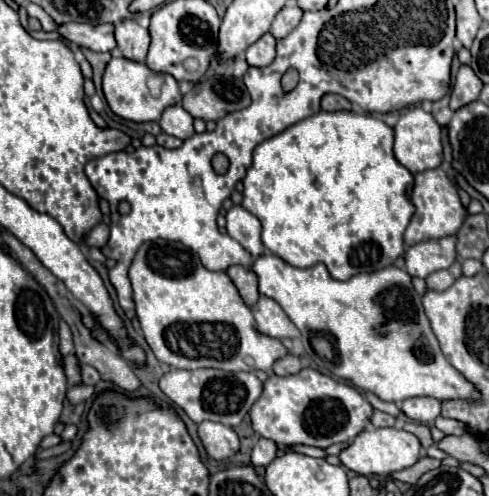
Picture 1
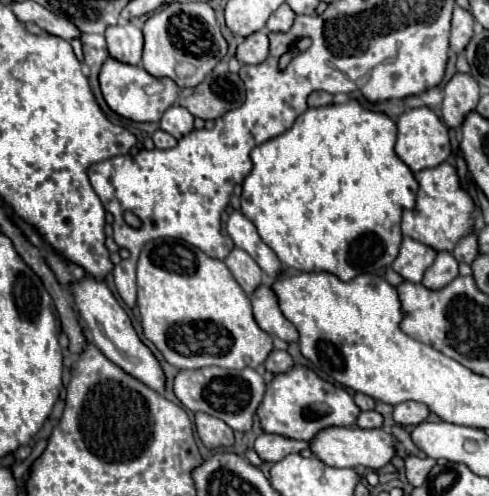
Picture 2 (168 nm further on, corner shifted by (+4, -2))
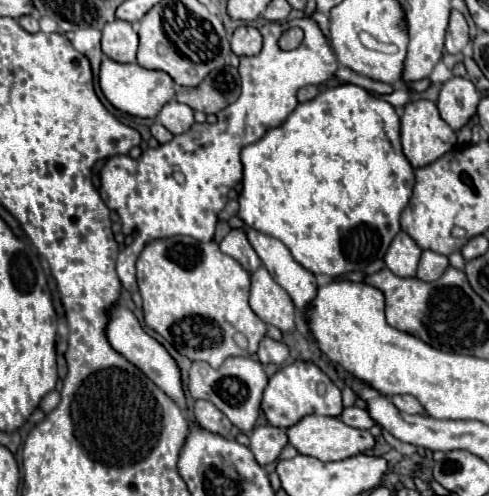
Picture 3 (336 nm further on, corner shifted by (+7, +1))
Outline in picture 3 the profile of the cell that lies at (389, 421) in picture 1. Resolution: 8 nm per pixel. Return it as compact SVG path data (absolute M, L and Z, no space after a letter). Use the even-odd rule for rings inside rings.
M345 407L343 413L339 415L339 419L349 425L349 427L355 427L355 429L369 429L375 421L369 417L369 413L365 413L365 409L359 409L359 407Z

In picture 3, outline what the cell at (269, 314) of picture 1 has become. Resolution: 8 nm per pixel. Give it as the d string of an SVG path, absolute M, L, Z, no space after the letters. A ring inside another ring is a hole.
M259 267L251 273L249 305L261 321L275 325L283 333L295 329L295 305L285 289L271 279L265 267Z

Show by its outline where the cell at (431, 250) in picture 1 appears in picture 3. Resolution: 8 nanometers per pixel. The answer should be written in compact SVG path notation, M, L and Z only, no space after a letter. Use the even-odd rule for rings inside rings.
M399 231L385 253L385 265L399 277L415 277L419 257L421 249L417 243L405 231Z

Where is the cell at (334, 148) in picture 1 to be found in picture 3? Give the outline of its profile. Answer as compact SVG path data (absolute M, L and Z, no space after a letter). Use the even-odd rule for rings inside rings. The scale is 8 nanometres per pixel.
M351 83L325 89L315 99L299 103L295 107L295 111L279 127L269 129L257 143L251 143L251 145L243 147L241 163L243 163L243 193L239 197L239 205L241 205L239 219L245 221L245 225L251 227L251 229L279 239L291 251L291 255L305 269L309 269L311 273L315 273L315 275L323 273L323 275L329 275L329 277L339 277L339 275L345 275L345 273L351 273L351 271L363 271L371 261L383 259L389 243L399 233L399 215L405 209L405 205L409 203L409 197L411 197L411 191L413 191L413 185L415 185L413 167L401 151L399 115L395 111L395 107L391 103L387 103L385 99L379 99L379 97L371 95L367 89L351 85Z

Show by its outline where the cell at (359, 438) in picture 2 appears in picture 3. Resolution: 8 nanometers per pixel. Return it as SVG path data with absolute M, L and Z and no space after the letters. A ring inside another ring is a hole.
M305 415L299 423L285 429L289 443L303 455L317 457L321 461L339 461L363 451L369 451L375 445L375 439L369 431L353 429L345 425L339 417L323 417L323 415Z

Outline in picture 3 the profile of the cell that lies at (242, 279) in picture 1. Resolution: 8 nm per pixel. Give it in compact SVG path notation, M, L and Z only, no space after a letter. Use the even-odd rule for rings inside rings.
M231 229L229 235L219 243L221 251L235 257L243 269L247 269L249 273L253 273L257 267L261 267L261 259L255 253L255 249L251 247L245 229Z

